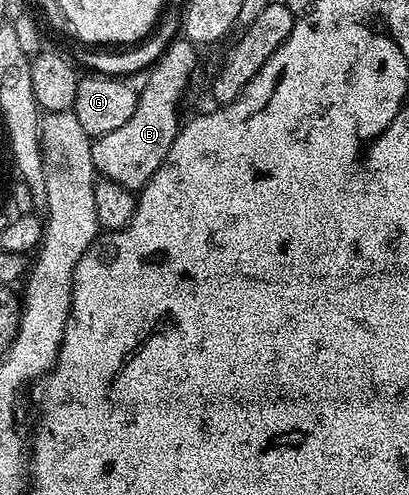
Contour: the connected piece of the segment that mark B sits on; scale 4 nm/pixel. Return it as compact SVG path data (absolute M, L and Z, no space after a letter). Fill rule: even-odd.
M176 38L164 50L164 54L154 61L149 69L150 77L146 80L146 85L138 92L136 110L132 110L132 118L124 122L124 126L119 126L117 130L112 130L112 134L104 134L97 137L90 145L94 171L99 177L116 182L129 192L137 193L160 170L160 166L168 158L168 150L172 150L172 142L176 138L180 127L178 120L178 107L182 104L182 95L186 92L186 87L190 84L190 79L194 76L194 71L198 68L199 49L185 38Z

